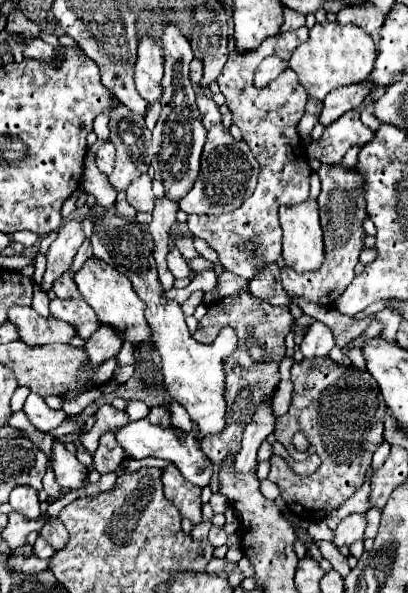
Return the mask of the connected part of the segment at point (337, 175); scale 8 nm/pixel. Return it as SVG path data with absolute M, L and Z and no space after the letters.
M323 164L317 174L323 184L323 190L319 194L319 212L321 212L321 228L325 238L325 262L319 270L307 274L297 274L291 268L283 268L281 280L289 298L305 298L319 306L331 306L339 300L339 294L343 294L343 290L355 278L355 266L359 262L359 252L363 250L363 238L365 238L361 222L367 218L367 212L363 198L363 182L353 168L345 170L341 166Z

